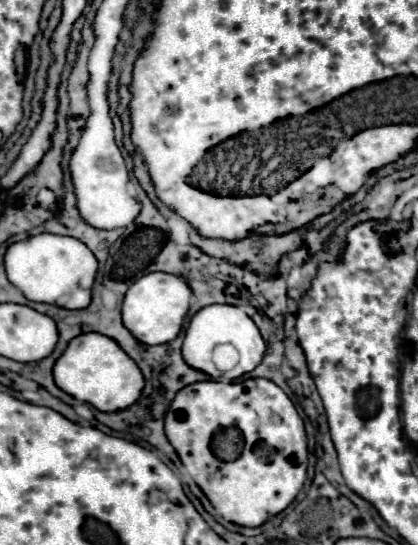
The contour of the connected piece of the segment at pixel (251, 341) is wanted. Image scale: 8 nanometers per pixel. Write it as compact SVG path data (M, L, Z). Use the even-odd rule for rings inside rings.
M230 304L206 306L198 314L194 314L192 320L190 320L190 326L186 330L186 338L184 338L184 346L182 346L184 360L192 368L206 372L214 380L234 380L234 378L238 378L238 376L242 376L246 372L252 372L262 362L264 352L266 352L266 344L264 344L264 340L260 336L258 326L252 322L252 318L244 310L240 310L238 306L230 306ZM224 342L230 342L240 352L240 362L230 372L220 372L212 362L212 350L218 344L224 344Z

